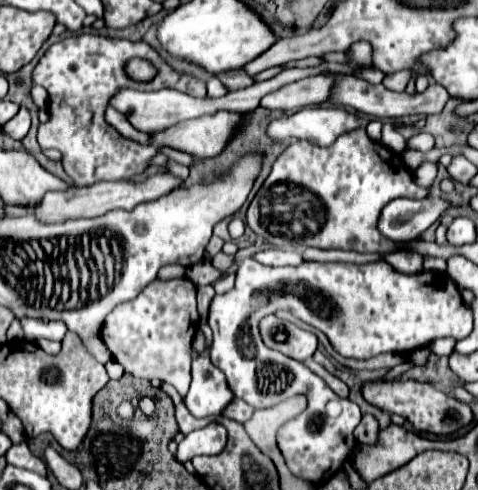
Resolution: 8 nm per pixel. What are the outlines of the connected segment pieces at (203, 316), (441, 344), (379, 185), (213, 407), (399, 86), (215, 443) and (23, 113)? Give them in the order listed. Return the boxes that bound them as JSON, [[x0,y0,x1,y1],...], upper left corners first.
[[197,285,215,323],[430,337,456,355],[246,129,428,253],[184,355,232,417],[382,71,410,91],[176,423,226,463],[2,107,30,141]]

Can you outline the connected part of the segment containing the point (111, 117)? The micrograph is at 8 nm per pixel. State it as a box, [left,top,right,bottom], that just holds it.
[104,107,148,143]

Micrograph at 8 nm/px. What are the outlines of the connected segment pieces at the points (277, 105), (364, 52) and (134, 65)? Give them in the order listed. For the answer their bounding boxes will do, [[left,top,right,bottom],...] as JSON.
[[260,75,334,109],[348,41,372,65],[124,57,156,81]]

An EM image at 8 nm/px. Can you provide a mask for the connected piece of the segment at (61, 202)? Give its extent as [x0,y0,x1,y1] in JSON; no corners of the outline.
[6,173,182,223]

